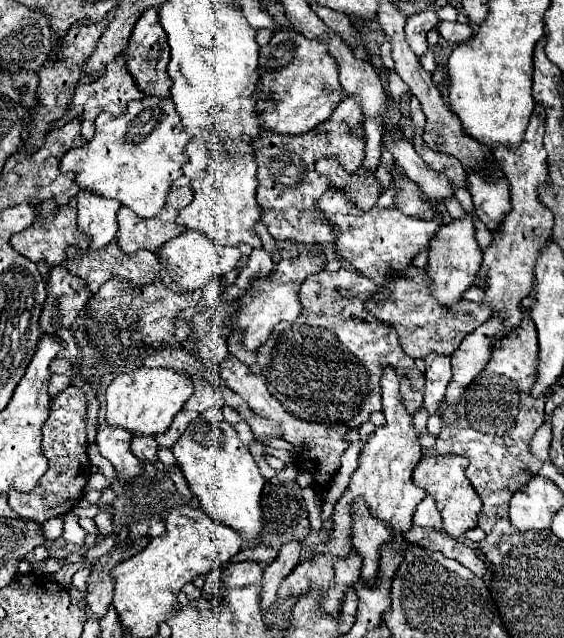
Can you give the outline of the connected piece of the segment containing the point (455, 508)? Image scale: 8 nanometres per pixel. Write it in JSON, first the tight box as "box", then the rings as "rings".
{"box":[413,455,481,539],"rings":[[[425,455],[413,469],[413,483],[435,499],[435,505],[443,519],[443,531],[455,539],[463,537],[467,529],[473,529],[477,525],[477,515],[481,511],[481,499],[469,485],[469,479],[465,477],[467,465],[469,465],[467,457]]]}

